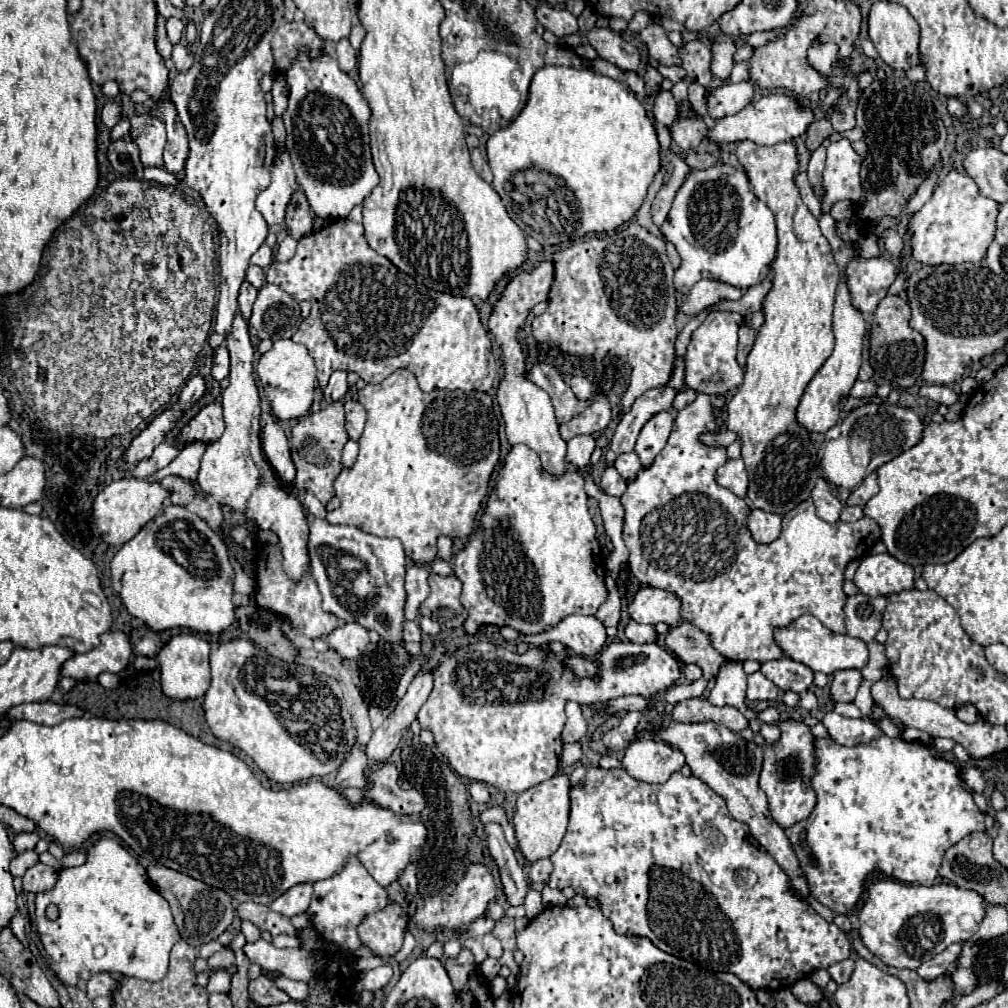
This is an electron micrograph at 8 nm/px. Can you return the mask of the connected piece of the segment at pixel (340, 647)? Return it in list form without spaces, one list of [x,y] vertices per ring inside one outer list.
[[[357,622],[337,626],[329,634],[329,646],[345,660],[357,660],[365,652],[367,644],[369,644],[369,634]]]

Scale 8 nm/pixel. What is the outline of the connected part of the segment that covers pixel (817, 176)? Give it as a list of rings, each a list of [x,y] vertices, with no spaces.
[[[825,138],[821,142],[821,146],[811,154],[811,160],[809,160],[809,168],[807,168],[807,174],[809,174],[809,182],[817,194],[817,198],[823,196],[823,188],[821,188],[821,172],[823,172],[823,166],[825,166],[825,148],[829,146],[829,138]]]

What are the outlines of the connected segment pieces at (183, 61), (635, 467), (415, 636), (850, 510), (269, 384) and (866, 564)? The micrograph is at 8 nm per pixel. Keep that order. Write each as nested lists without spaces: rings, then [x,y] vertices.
[[[177,44],[177,46],[173,48],[171,60],[175,62],[177,72],[187,72],[187,70],[191,68],[191,64],[193,64],[193,54],[191,54],[191,50],[189,50],[185,44]]]
[[[627,452],[627,454],[617,456],[617,460],[615,460],[613,466],[617,468],[617,472],[619,472],[625,480],[633,480],[633,478],[637,476],[637,472],[643,468],[643,466],[641,466],[641,460],[639,460],[639,456],[637,456],[635,452]]]
[[[411,620],[403,622],[403,640],[405,642],[421,642],[421,628],[417,622],[411,622]]]
[[[845,506],[841,512],[841,520],[843,522],[857,522],[863,516],[863,508],[861,506]]]
[[[293,340],[273,342],[273,348],[265,352],[257,362],[257,376],[277,418],[297,420],[309,412],[315,390],[315,364],[303,344],[295,344]]]
[[[869,554],[861,560],[853,582],[867,596],[891,596],[913,590],[915,574],[911,566],[891,554]]]

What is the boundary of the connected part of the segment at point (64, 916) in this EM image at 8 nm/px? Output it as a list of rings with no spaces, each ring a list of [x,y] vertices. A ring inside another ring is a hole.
[[[99,838],[93,842],[93,846],[87,850],[85,864],[59,870],[55,890],[47,890],[47,894],[35,896],[35,916],[39,938],[47,956],[51,958],[51,968],[65,986],[81,986],[99,972],[133,976],[151,982],[163,980],[169,966],[169,952],[173,944],[181,940],[169,910],[169,902],[149,882],[147,870],[141,866],[141,862],[113,838]],[[49,904],[59,908],[59,916],[55,920],[45,916]]]

